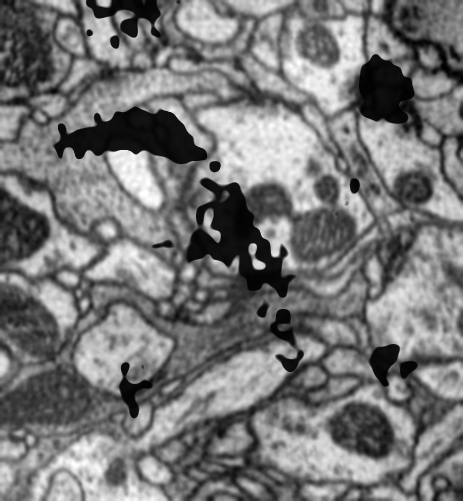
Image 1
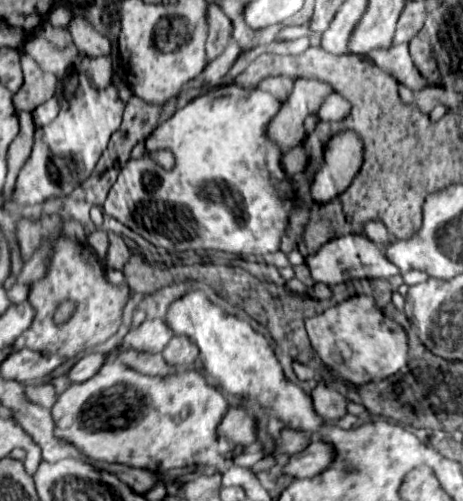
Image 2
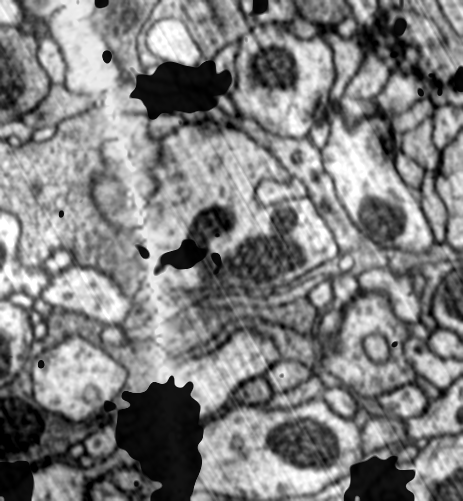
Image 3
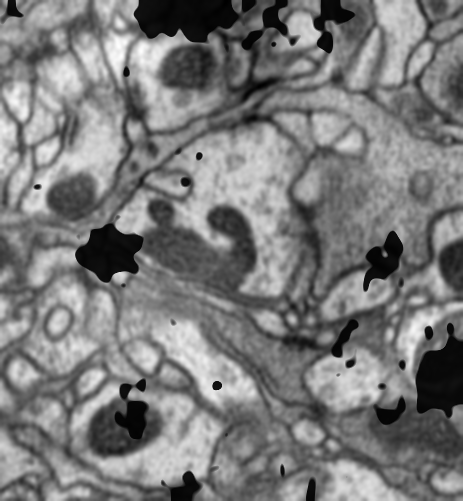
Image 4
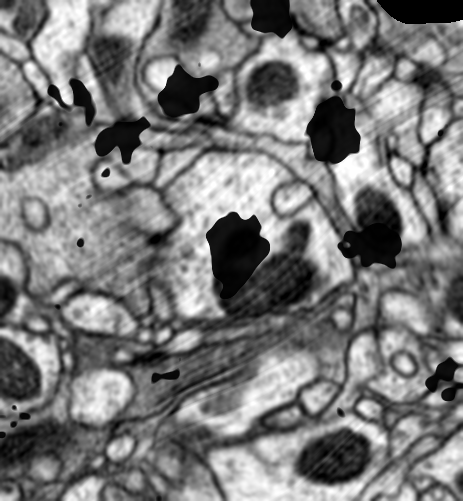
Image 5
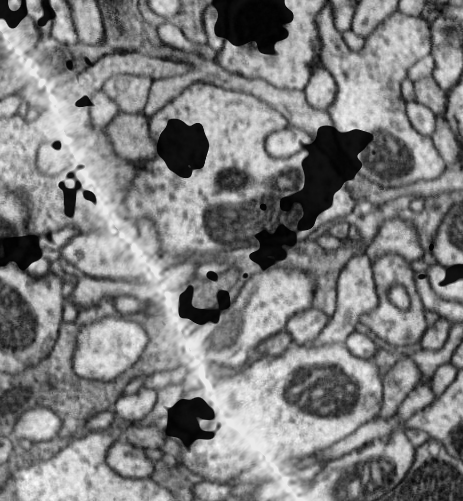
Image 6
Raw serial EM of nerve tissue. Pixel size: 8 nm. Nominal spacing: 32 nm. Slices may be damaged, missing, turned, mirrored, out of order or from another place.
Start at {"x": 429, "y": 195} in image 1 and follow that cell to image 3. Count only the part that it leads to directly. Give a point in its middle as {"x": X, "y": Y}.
{"x": 360, "y": 158}

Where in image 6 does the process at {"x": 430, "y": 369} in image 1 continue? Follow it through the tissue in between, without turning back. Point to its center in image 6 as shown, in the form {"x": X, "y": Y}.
{"x": 435, "y": 336}

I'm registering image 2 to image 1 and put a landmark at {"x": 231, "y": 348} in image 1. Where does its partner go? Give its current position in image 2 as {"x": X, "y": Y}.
{"x": 252, "y": 320}

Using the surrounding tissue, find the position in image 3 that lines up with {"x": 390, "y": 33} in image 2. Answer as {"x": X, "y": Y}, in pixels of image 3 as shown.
{"x": 73, "y": 76}

